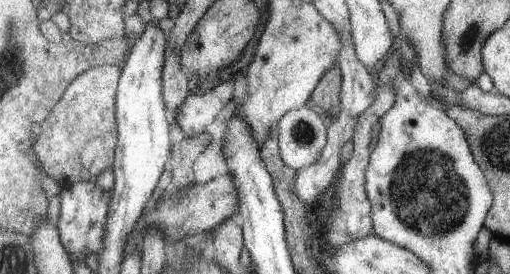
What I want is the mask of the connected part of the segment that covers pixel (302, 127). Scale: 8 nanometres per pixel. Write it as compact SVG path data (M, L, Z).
M293 109L279 121L276 132L281 157L295 170L313 165L328 145L328 128L321 119L321 110Z

